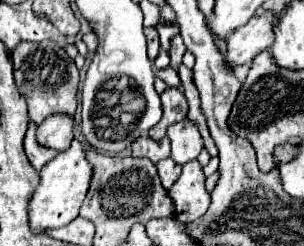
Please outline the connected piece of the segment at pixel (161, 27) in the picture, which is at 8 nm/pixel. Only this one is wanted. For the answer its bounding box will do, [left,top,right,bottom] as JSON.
[156,23,180,51]

